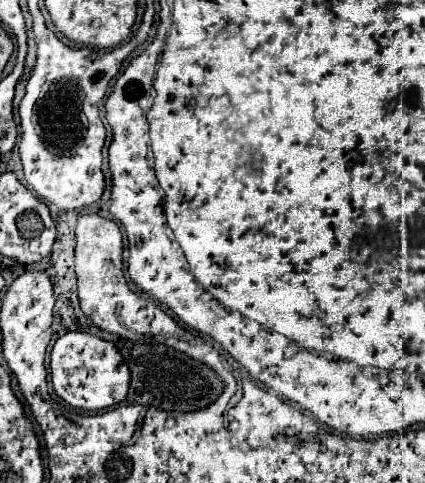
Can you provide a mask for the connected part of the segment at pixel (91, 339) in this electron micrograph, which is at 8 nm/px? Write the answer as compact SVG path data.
M68 331L52 347L50 375L54 391L72 407L98 411L120 403L128 393L130 369L112 341L82 331Z

